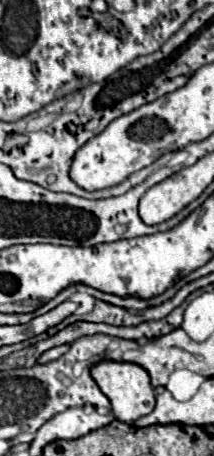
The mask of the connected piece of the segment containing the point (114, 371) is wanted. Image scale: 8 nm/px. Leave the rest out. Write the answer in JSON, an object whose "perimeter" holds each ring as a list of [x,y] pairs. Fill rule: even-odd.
{"perimeter":[[[101,360],[95,366],[91,366],[91,376],[101,388],[101,392],[111,402],[111,412],[117,420],[133,424],[137,418],[149,414],[155,408],[155,390],[149,382],[149,374],[143,366],[133,362],[117,362],[117,360]]]}

